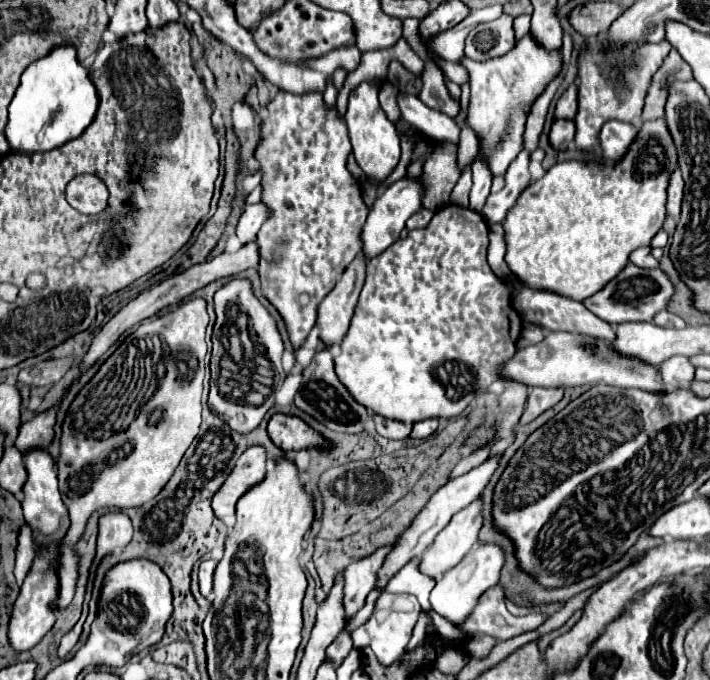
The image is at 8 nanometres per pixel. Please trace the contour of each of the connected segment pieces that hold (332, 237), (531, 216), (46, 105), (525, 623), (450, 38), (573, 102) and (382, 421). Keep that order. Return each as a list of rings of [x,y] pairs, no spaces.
[[[277,94],[267,104],[261,134],[263,140],[255,152],[263,172],[261,200],[273,210],[273,216],[257,234],[257,244],[261,248],[261,262],[257,268],[265,296],[285,318],[291,342],[295,348],[299,348],[317,322],[317,308],[321,300],[333,290],[345,268],[361,252],[361,228],[365,226],[369,210],[363,204],[361,186],[345,168],[347,154],[351,152],[347,126],[337,116],[337,110],[325,108],[321,94]]]
[[[665,118],[643,122],[641,128],[639,128],[637,138],[629,146],[629,152],[621,160],[617,160],[617,162],[601,162],[601,164],[597,164],[593,160],[567,160],[567,162],[561,162],[561,164],[555,164],[541,180],[537,180],[535,184],[529,184],[523,190],[523,194],[517,200],[517,204],[509,210],[509,214],[505,218],[505,240],[507,240],[505,260],[507,260],[509,268],[511,268],[511,272],[517,274],[531,288],[551,290],[551,292],[557,292],[561,296],[573,298],[573,300],[585,300],[587,296],[595,294],[597,290],[601,290],[611,278],[615,278],[625,268],[625,264],[629,262],[629,254],[633,250],[637,250],[639,246],[649,246],[651,244],[651,238],[661,230],[661,226],[665,222],[665,214],[667,214],[667,206],[665,204],[667,204],[669,176],[677,168],[679,168],[679,164],[677,164],[677,150],[675,150],[673,138],[669,136],[669,128],[665,124]]]
[[[61,46],[49,56],[33,62],[21,76],[21,84],[9,104],[9,122],[5,126],[9,150],[25,152],[49,152],[59,148],[67,140],[77,138],[93,120],[97,110],[97,92],[89,80],[87,68],[75,58],[75,48]]]
[[[495,584],[483,592],[475,610],[459,624],[459,630],[465,630],[465,634],[487,634],[497,640],[509,640],[523,632],[537,630],[545,620],[549,620],[549,614],[541,610],[519,618],[509,614],[505,608],[505,588]]]
[[[487,6],[487,8],[481,8],[481,10],[475,10],[471,12],[463,22],[459,22],[455,28],[451,30],[445,30],[441,34],[437,34],[431,42],[429,42],[429,48],[435,50],[441,58],[449,60],[449,62],[459,62],[461,56],[463,56],[463,42],[467,38],[467,34],[481,22],[489,22],[489,20],[495,20],[497,16],[503,16],[503,6]]]
[[[571,84],[555,104],[555,120],[573,120],[577,112],[577,86]]]
[[[373,416],[375,420],[375,426],[377,426],[377,432],[385,438],[391,438],[391,440],[401,440],[401,438],[407,438],[409,432],[411,432],[411,424],[405,424],[405,422],[399,422],[399,420],[389,420],[389,418],[383,418],[383,416]]]

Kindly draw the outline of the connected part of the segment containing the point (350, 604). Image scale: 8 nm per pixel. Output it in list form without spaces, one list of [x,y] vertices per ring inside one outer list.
[[[389,546],[377,548],[377,552],[369,554],[365,560],[357,560],[349,564],[345,570],[345,612],[347,618],[351,618],[357,610],[365,606],[367,594],[373,590],[373,584],[377,584],[377,568],[381,568],[381,560],[385,560],[385,552],[389,552]]]

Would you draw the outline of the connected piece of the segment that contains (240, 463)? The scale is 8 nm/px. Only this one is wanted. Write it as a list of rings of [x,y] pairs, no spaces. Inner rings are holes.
[[[249,446],[241,458],[237,460],[235,468],[223,482],[223,486],[213,496],[213,512],[217,518],[233,516],[237,500],[265,476],[265,448],[263,446]]]

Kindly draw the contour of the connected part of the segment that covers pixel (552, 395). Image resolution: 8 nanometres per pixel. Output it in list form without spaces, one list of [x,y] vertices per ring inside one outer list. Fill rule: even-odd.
[[[533,388],[533,392],[529,394],[529,400],[527,400],[527,404],[525,404],[525,412],[523,412],[519,424],[529,424],[529,422],[535,420],[539,414],[543,414],[543,412],[549,410],[549,408],[553,408],[561,398],[563,398],[563,390]]]

